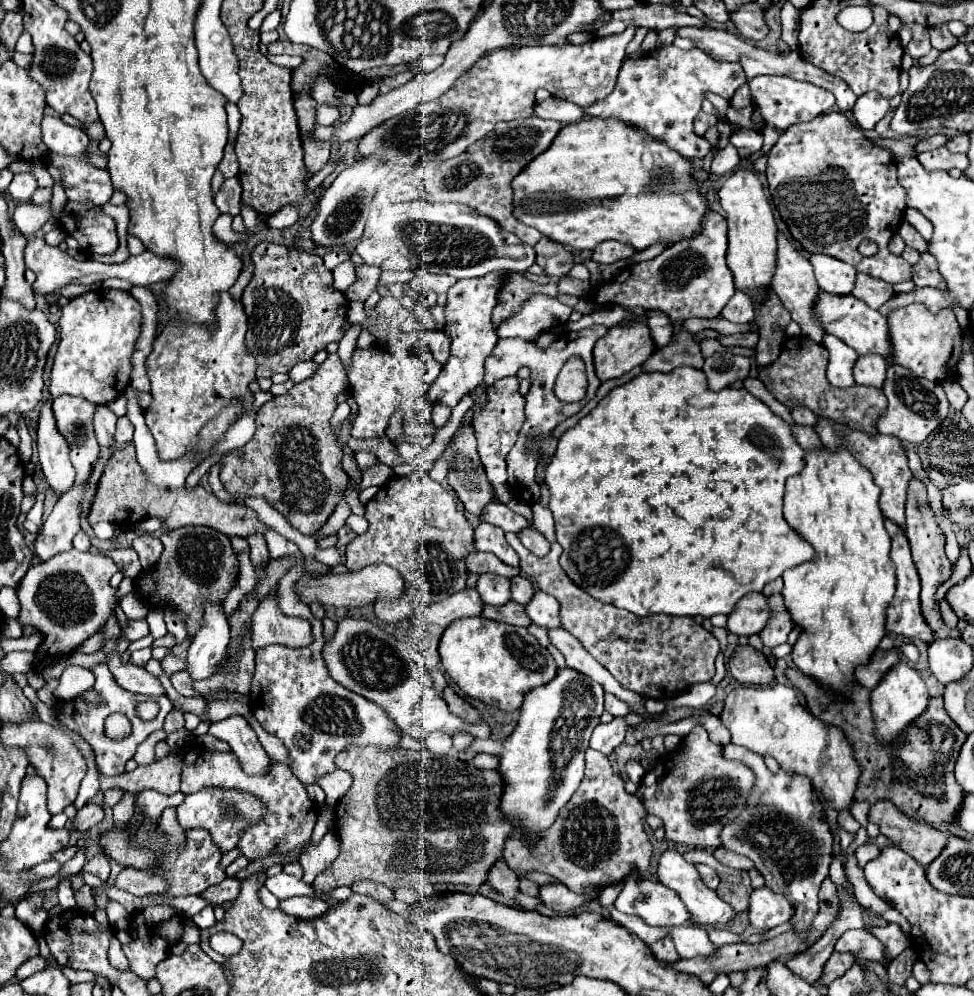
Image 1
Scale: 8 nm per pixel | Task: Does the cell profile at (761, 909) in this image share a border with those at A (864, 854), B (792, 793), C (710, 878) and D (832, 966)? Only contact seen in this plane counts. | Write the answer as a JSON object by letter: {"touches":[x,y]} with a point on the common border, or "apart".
{"A":"apart","B":{"touches":[784,897]},"C":"apart","D":"apart"}

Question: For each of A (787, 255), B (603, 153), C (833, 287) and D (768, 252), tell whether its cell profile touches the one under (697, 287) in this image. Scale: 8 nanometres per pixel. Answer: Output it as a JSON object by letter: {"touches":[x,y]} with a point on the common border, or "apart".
{"A":"apart","B":{"touches":[694,234]},"C":"apart","D":{"touches":[726,252]}}

